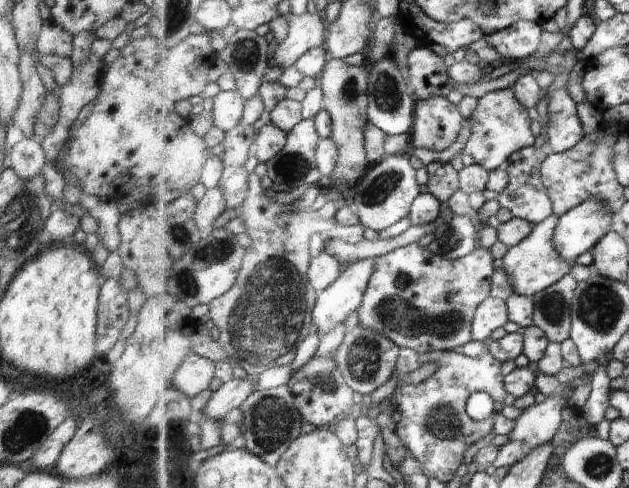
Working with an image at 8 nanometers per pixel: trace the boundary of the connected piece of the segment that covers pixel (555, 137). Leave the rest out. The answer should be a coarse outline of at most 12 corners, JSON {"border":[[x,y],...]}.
{"border":[[566,87],[548,103],[551,152],[575,148],[588,130]]}

